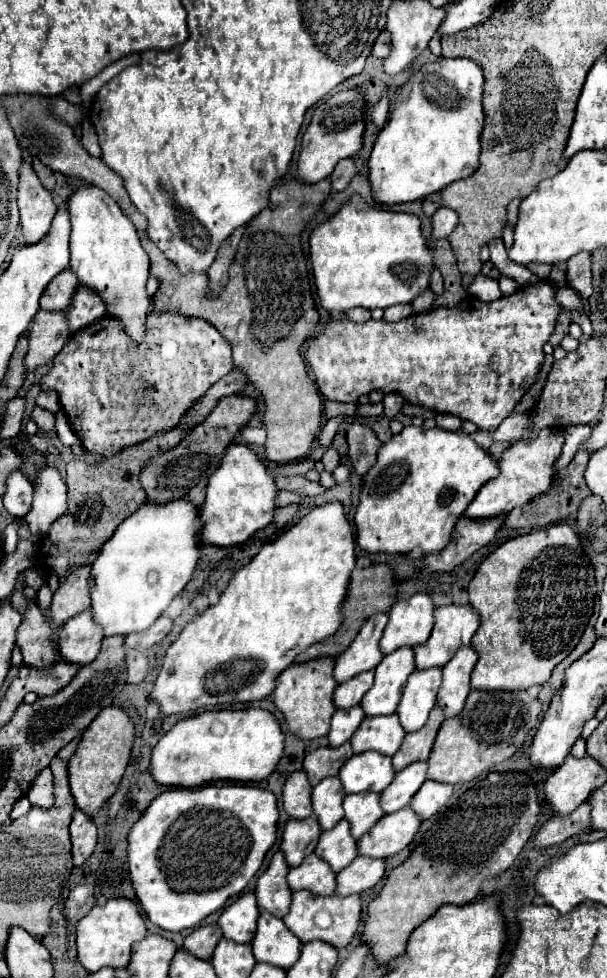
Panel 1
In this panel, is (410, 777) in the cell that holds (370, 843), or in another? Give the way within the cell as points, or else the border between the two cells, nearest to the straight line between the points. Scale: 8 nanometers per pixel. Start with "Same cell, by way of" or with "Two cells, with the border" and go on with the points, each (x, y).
Two cells, with the border (386, 813), (390, 814), (398, 812), (401, 808), (407, 807), (409, 805)

